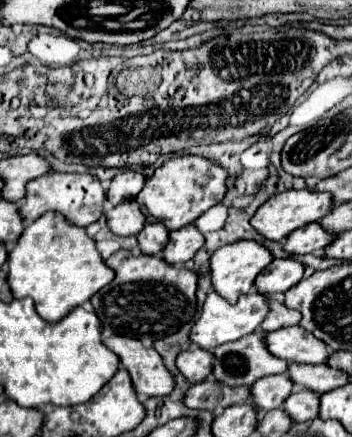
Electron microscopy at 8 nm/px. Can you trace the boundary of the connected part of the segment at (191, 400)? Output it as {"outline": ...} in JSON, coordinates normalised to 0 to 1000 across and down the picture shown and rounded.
{"outline":[[[580,870],[528,892],[523,924],[528,934],[545,938],[597,938],[608,947],[625,947],[648,929],[699,920],[705,906],[710,906],[710,888],[699,883],[653,888],[653,883],[631,883],[614,870]]]}

